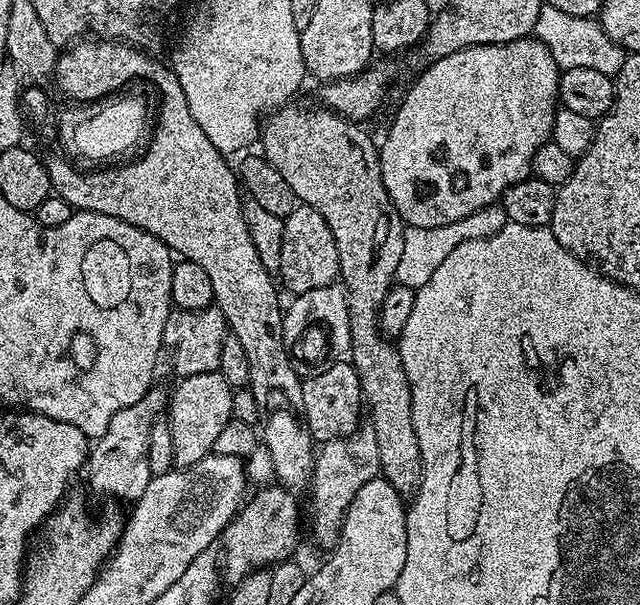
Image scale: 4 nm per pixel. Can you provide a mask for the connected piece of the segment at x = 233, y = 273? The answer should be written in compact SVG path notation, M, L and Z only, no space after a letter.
M77 41L57 56L55 82L61 86L60 94L65 97L101 95L101 91L109 91L109 87L125 83L129 75L146 75L149 79L154 79L165 95L165 115L161 115L159 142L153 143L149 159L145 159L145 163L137 163L137 167L128 167L126 171L109 171L109 175L76 175L69 171L69 167L65 167L65 163L53 163L53 171L49 174L53 186L52 194L63 197L63 201L67 201L77 211L119 217L119 221L127 221L127 225L135 225L159 237L159 241L163 241L163 245L167 245L174 256L195 261L195 265L200 265L207 272L207 277L211 277L215 306L223 313L228 330L235 337L239 337L247 353L247 362L251 364L247 389L259 405L259 431L263 436L263 446L271 453L276 482L294 493L301 493L304 487L306 490L310 486L313 478L315 440L305 423L301 388L303 380L291 365L283 341L283 302L277 296L278 284L263 265L263 261L259 261L255 241L251 241L251 233L247 233L243 221L243 191L239 186L238 172L229 168L230 160L219 149L215 149L211 141L207 141L207 133L203 133L195 117L191 117L191 105L187 105L183 85L179 85L179 77L175 77L172 66L165 64L164 67L163 64L156 63L142 48L130 47L127 43L116 41Z

